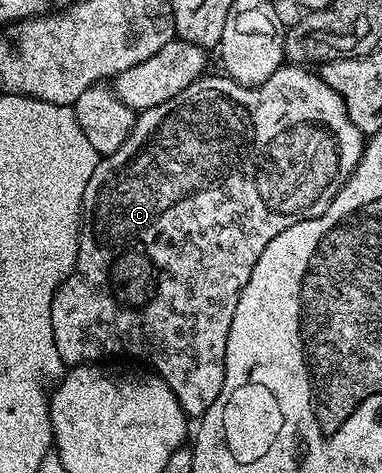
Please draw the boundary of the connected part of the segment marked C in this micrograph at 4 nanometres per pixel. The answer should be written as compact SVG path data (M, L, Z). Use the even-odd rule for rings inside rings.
M283 66L266 82L254 88L240 85L225 74L206 74L192 82L192 86L180 90L176 98L168 98L168 102L160 102L160 106L143 108L137 113L134 129L132 134L128 134L124 146L101 157L92 178L88 178L88 190L84 190L82 203L82 237L78 243L78 261L74 271L62 281L52 298L52 334L63 365L89 364L101 361L101 356L110 356L113 352L131 352L147 360L154 367L151 369L164 382L168 382L187 417L201 418L208 406L216 402L224 386L226 347L228 330L232 330L232 314L236 314L236 302L240 302L240 294L244 286L248 286L248 278L252 278L252 270L256 262L260 262L264 246L268 246L268 242L272 242L272 238L276 238L276 234L288 226L320 218L320 214L332 206L332 198L336 198L336 194L362 161L364 134L352 122L340 94L324 83L321 75L314 73L313 76L310 72L313 71L302 66Z

